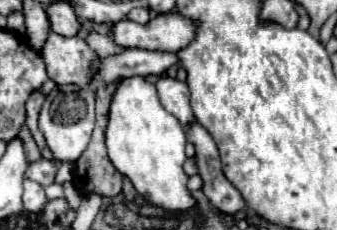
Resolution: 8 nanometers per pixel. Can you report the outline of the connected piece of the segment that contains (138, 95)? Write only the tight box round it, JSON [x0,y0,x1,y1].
[105,77,197,213]

